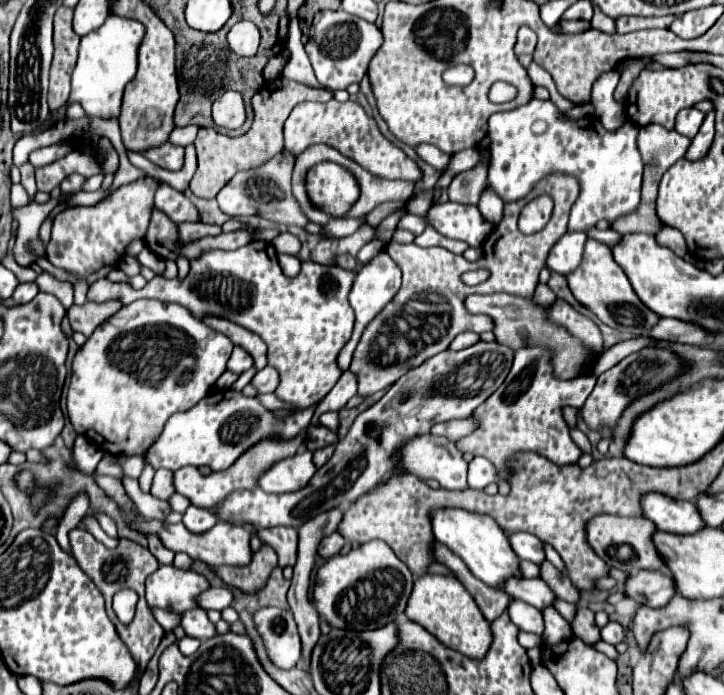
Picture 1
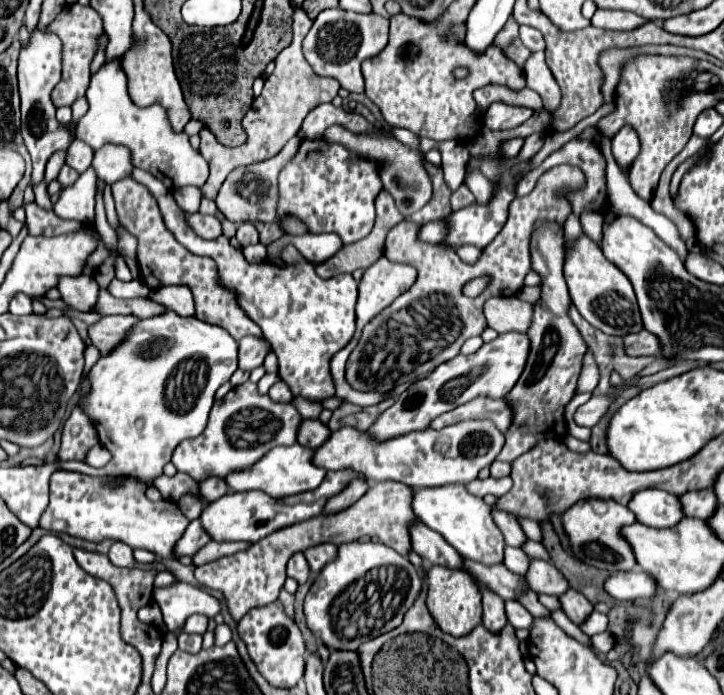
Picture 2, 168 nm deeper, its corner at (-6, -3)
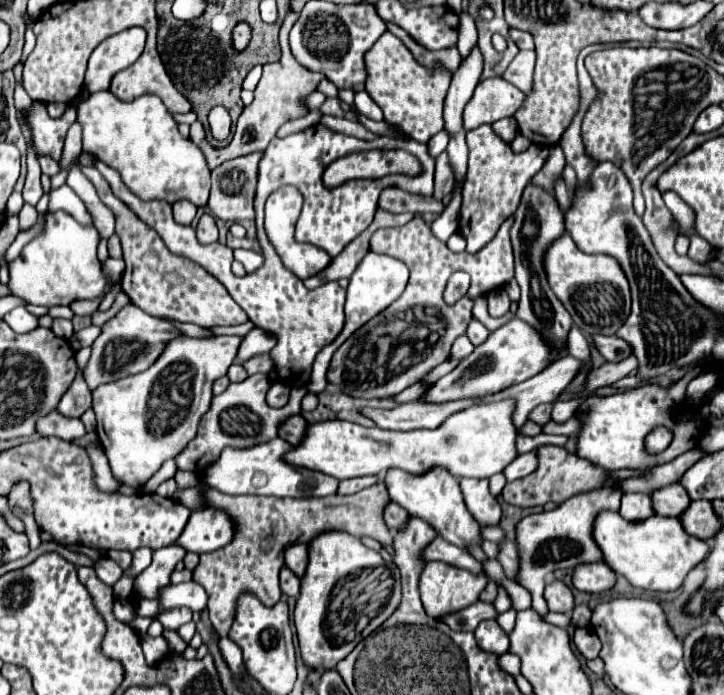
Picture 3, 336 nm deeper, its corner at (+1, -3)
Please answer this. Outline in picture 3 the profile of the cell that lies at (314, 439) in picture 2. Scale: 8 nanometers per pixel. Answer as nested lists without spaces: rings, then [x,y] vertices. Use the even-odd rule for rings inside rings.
[[[300,414],[290,416],[290,418],[286,418],[286,420],[280,424],[278,436],[280,436],[282,440],[286,440],[288,444],[298,446],[298,442],[302,442],[302,438],[304,438],[306,426],[308,426],[308,422],[306,422]]]

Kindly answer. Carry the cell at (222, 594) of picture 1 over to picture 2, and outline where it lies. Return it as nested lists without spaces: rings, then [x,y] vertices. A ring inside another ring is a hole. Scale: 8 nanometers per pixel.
[[[177,582],[177,586],[169,588],[155,588],[153,600],[159,604],[169,632],[181,632],[185,620],[193,614],[213,618],[221,612],[221,602],[215,596],[187,582]]]

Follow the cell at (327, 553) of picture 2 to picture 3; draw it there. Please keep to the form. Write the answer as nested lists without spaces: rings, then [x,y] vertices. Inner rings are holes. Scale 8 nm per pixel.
[[[296,544],[294,548],[286,548],[284,552],[284,566],[290,568],[298,578],[304,576],[304,570],[308,566],[308,546],[306,544]]]

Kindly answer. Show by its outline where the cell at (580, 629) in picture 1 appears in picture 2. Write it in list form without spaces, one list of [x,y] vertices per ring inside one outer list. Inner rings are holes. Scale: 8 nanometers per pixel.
[[[575,590],[565,592],[559,600],[561,600],[561,604],[563,604],[563,612],[565,612],[565,614],[569,616],[569,620],[575,622],[577,626],[581,626],[581,624],[587,620],[587,616],[593,612],[593,604],[591,604],[583,594],[579,594],[579,592],[575,592]]]

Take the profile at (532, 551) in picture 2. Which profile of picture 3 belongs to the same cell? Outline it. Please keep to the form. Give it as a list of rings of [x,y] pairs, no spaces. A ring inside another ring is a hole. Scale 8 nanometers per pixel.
[[[480,526],[480,536],[492,542],[504,540],[504,532],[500,530],[500,526]]]

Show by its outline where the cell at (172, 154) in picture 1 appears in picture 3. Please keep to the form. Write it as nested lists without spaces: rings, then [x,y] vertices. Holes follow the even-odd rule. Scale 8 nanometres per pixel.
[[[106,90],[90,94],[86,102],[78,102],[76,110],[84,128],[82,150],[114,168],[140,200],[164,200],[168,204],[190,200],[198,208],[208,204],[210,168],[206,158],[190,138],[178,132],[172,114],[158,96],[146,94],[134,102],[122,102]]]

